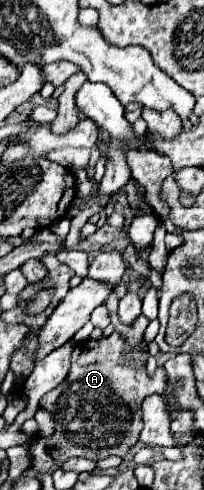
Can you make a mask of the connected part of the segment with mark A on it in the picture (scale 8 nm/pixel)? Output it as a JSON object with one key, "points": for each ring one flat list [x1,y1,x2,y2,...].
{"points":[[116,331,100,341,90,339,74,347,68,377,40,401,54,415,56,431,44,439,44,449,30,449,30,467,36,473,54,473,68,457,76,457,78,453,92,453,92,461,112,455,126,457,138,443,144,427,140,405,144,397,164,391,166,375,158,371,154,377,148,377,144,369,122,367,116,357,122,349,124,343]]}

